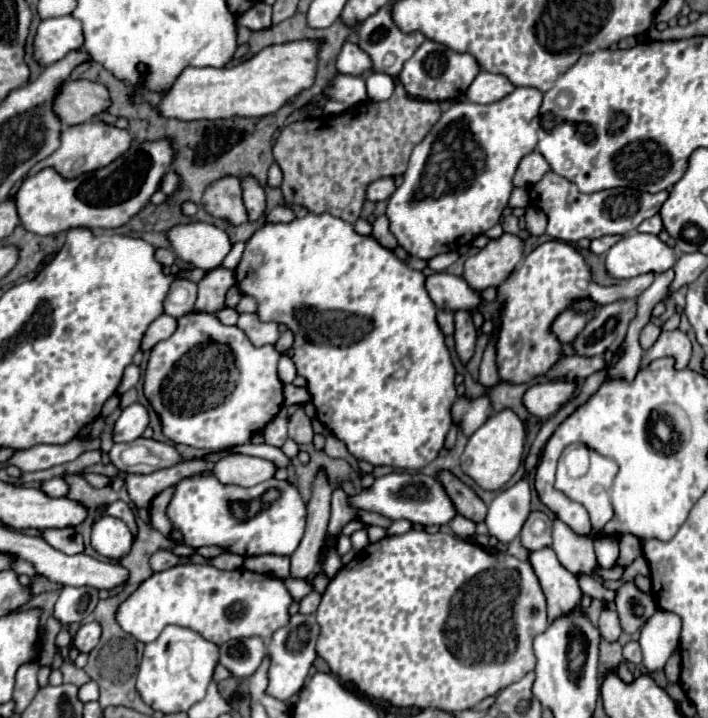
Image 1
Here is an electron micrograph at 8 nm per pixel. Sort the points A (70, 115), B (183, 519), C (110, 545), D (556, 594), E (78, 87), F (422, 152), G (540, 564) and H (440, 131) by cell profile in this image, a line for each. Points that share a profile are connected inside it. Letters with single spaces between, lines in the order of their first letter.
A E
B
C
D G
F H

